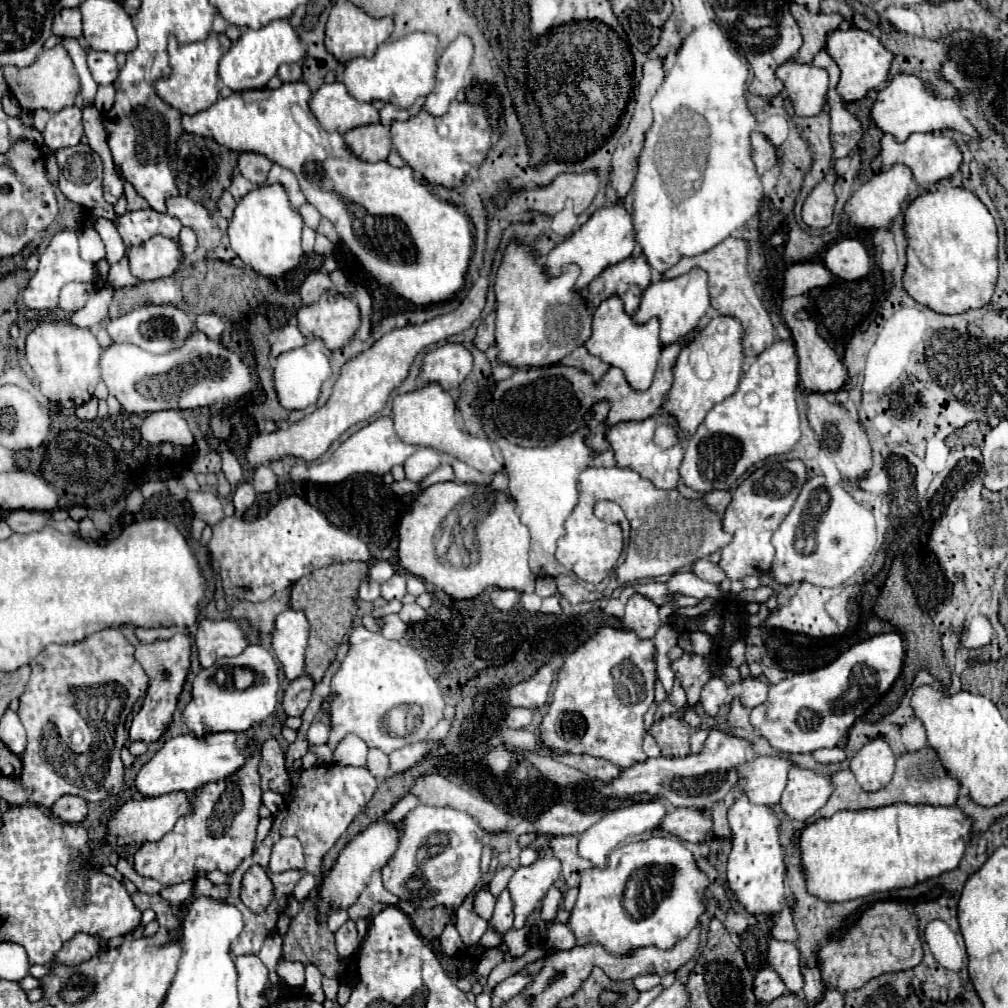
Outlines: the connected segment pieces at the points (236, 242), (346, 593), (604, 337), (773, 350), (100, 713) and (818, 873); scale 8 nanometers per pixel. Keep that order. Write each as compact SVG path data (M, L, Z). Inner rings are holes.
M264 185L250 191L234 209L234 217L228 223L228 237L232 251L250 265L258 275L280 277L300 263L302 247L302 217L290 207L288 195L282 185Z
M346 561L328 565L324 569L316 569L310 575L304 575L300 581L296 581L290 589L290 609L302 609L306 613L306 619L310 623L308 633L308 647L306 647L306 659L304 659L304 673L318 683L326 671L326 667L332 663L336 655L336 645L342 641L344 633L352 629L354 615L356 615L356 593L360 583L368 577L368 565L360 561Z
M610 297L598 305L592 317L592 337L584 343L590 355L602 359L604 363L618 367L624 371L626 381L632 389L644 391L650 387L658 357L660 357L660 341L658 341L658 321L650 319L646 325L636 325L630 315L624 313L624 305L620 297Z
M778 339L744 369L736 393L714 405L698 431L686 441L680 465L684 485L696 491L728 491L754 463L792 451L802 437L796 409L796 385L796 349L790 341Z
M108 627L72 645L52 645L30 663L32 675L20 697L18 717L28 733L28 749L22 757L22 785L32 789L30 803L50 807L62 795L78 795L86 801L102 801L116 795L124 783L120 749L126 743L124 719L136 699L148 689L148 675L134 659L134 645L118 627Z
M894 803L876 809L836 811L832 817L822 817L800 833L798 855L806 875L806 889L810 895L826 903L842 903L882 891L912 887L944 871L956 869L968 845L970 829L972 821L962 811L958 811L958 807Z

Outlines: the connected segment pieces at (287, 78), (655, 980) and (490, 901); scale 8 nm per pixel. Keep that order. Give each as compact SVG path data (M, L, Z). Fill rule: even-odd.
M298 63L280 65L280 67L278 67L278 77L280 77L280 81L284 81L284 83L300 81L300 79L302 79L302 67L300 67Z
M638 975L634 979L634 985L638 991L648 991L648 989L660 985L660 977L658 975Z
M478 891L478 893L474 893L472 907L474 907L476 915L480 915L482 919L490 919L490 915L494 911L494 903L496 903L496 897L490 891Z

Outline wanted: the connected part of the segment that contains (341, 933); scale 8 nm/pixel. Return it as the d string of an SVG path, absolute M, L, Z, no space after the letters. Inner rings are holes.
M346 921L338 931L336 931L336 949L340 957L350 957L352 953L356 953L356 949L360 947L358 941L358 933L356 933L356 923L354 921Z

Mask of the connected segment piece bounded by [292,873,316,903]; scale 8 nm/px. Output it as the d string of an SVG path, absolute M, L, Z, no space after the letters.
M306 873L298 883L296 883L296 887L294 887L294 897L300 901L300 903L304 903L306 899L308 899L308 895L310 895L310 891L312 889L316 889L316 879L314 879L314 875L310 875L310 873Z

